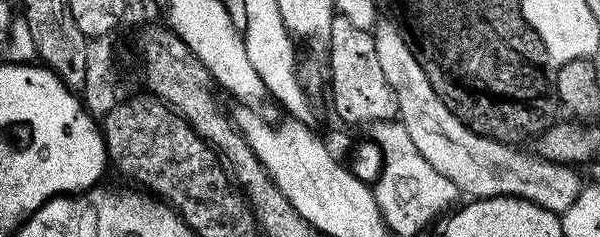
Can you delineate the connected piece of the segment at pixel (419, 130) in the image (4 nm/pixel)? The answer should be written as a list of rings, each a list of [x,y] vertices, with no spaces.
[[[379,18],[372,28],[376,57],[388,85],[396,93],[398,119],[408,129],[408,137],[426,161],[438,173],[448,177],[463,196],[474,199],[491,199],[497,195],[511,195],[527,199],[555,213],[566,211],[580,197],[584,181],[573,166],[553,163],[535,154],[525,155],[522,149],[478,135],[438,96],[428,81],[428,73],[420,69],[420,61],[412,53],[399,24]]]

